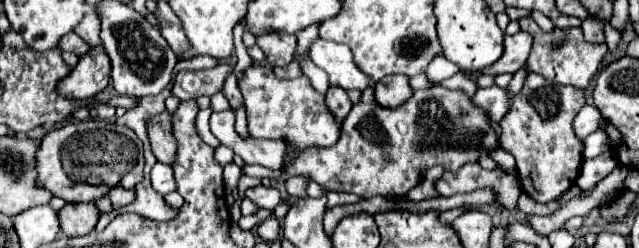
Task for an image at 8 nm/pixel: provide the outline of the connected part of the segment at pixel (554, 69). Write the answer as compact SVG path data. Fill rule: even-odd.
M529 16L521 18L519 24L521 24L521 30L525 30L525 32L529 32L533 36L533 50L531 50L531 54L527 58L529 70L545 76L549 82L555 82L555 84L571 84L571 86L581 88L581 90L589 86L591 78L601 68L601 60L603 60L603 56L607 52L605 44L585 42L581 28L553 28L551 32L543 32L533 22L533 18L529 18ZM557 42L563 42L563 46L553 48Z

